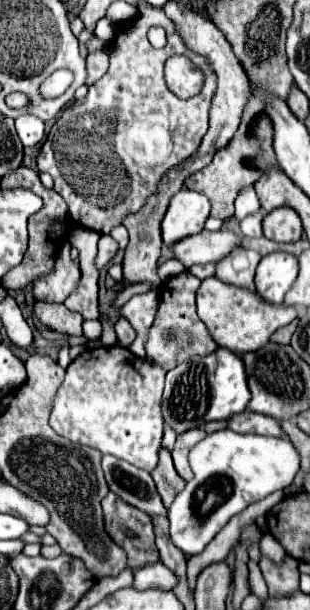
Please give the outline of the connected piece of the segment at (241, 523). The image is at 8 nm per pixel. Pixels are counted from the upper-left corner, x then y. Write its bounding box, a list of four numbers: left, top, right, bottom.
[187,492,283,592]

